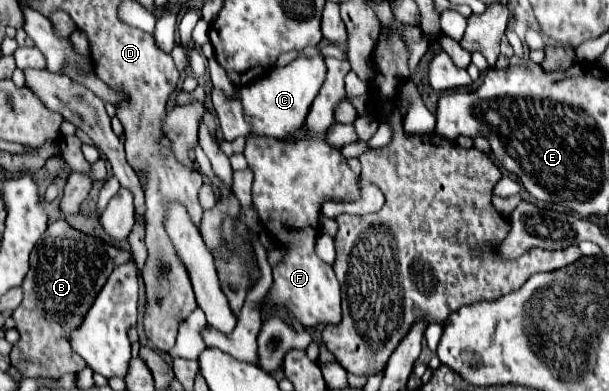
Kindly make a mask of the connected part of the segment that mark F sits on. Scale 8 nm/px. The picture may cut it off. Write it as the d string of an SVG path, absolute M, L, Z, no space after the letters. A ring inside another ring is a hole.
M327 57L327 79L315 97L311 111L307 115L307 127L311 131L311 139L285 143L277 139L267 139L259 135L247 137L245 157L249 167L255 173L253 181L253 203L259 211L263 227L271 233L271 237L285 245L289 251L285 261L273 267L273 285L267 293L265 303L283 305L295 313L295 317L305 325L327 325L339 323L341 319L341 291L335 279L333 267L323 263L315 255L315 237L321 231L317 223L317 215L321 203L327 199L355 201L359 197L357 175L347 167L347 159L339 153L339 149L327 145L323 135L327 127L335 123L333 107L345 97L345 75L351 71L347 59Z

